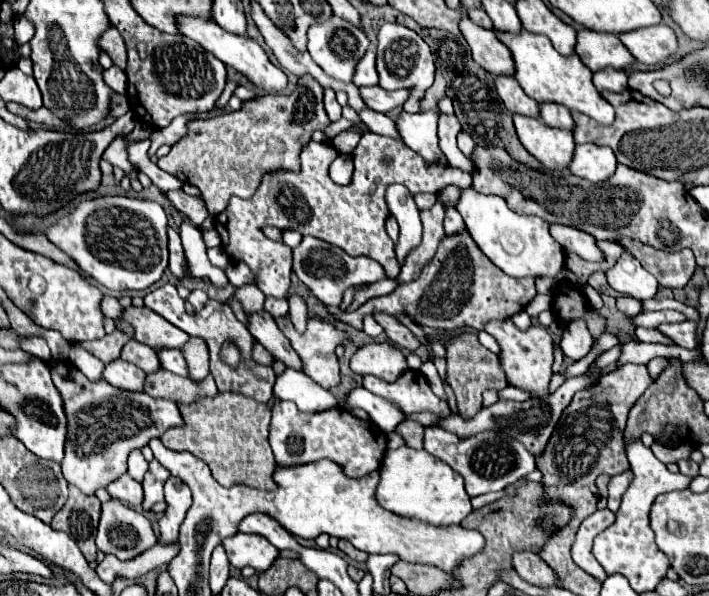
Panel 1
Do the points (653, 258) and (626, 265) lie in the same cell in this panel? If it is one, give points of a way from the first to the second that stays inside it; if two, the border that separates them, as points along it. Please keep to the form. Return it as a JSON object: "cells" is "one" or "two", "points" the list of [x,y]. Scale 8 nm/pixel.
{"cells":"two","points":[[625,252],[630,253],[630,255],[633,255],[640,261],[644,269],[647,269],[656,277],[660,286]]}

